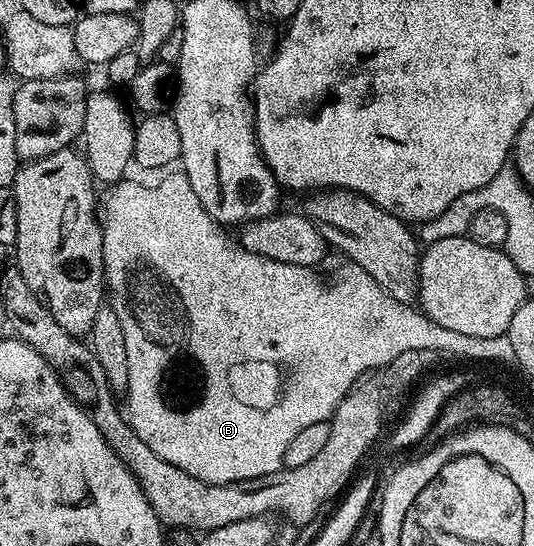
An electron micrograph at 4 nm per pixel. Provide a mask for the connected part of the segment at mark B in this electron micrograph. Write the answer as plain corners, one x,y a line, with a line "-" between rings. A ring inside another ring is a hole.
185,173
177,174
160,180
155,187
145,187
142,183
130,183
131,181
116,183
107,190
110,192
103,199
101,196
100,199
102,256
104,257
104,273
106,274
108,299
113,306
116,317
120,317
120,326
124,329
124,346
128,353
128,385
124,392
124,398
126,398
124,411
128,416
130,427
138,434
140,441
144,441
144,445
148,445
148,449
152,449
152,453
156,453
156,457
164,457
164,461
168,461
168,465
176,465
180,469
184,469
184,473
188,473
192,477
196,477
200,481
211,483
212,485
243,483
249,479
264,479
267,475
274,475
278,471
283,470
284,464
282,458
284,457
284,453
288,453
288,445
292,445
292,437
296,437
296,433
301,433
303,429
308,429
308,425
327,422
330,416
334,414
335,409
344,401
346,394
354,388
356,380
361,379
368,371
375,370
379,367
387,367
393,359
400,357
400,353
404,353
405,351
428,351
431,353
443,351
446,355
459,355
462,359
483,359
480,361
486,365
503,365
502,363
506,362
509,364
513,360
512,341
508,341
508,337
505,334
497,335
496,337
467,337
464,333
455,333
452,329
444,329
444,325
436,325
436,321
432,321
428,316
422,314
421,310
393,299
387,291
380,289
380,285
376,285
376,281
372,281
372,277
368,277
368,273
364,273
364,269
360,269
352,262
347,262
345,264
346,267
340,268
335,273
335,283
321,283
318,280
317,274
319,272
317,270
309,267
301,267
300,265
284,265
284,261
272,261
268,257
262,257
256,253
252,253
248,249
244,249
237,242
230,243
229,237
222,232
225,230
206,212
204,205
200,205
200,197
196,197
196,193
192,190
192,181
188,181

